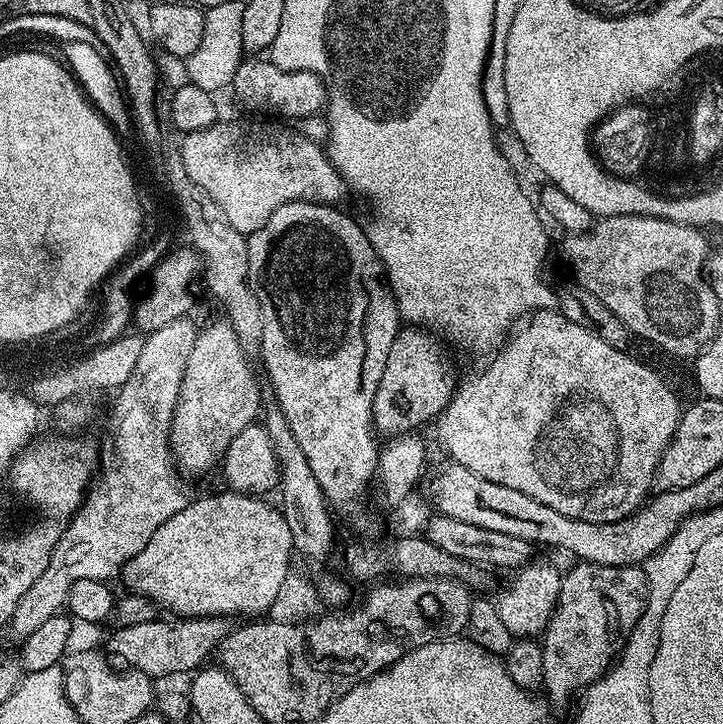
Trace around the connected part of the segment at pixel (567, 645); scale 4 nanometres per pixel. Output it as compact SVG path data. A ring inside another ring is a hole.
M573 563L573 568L560 578L560 593L552 617L542 633L542 674L543 689L553 692L560 700L568 700L572 695L588 687L612 667L628 635L636 629L644 603L648 601L648 577L640 566L610 566L602 564Z

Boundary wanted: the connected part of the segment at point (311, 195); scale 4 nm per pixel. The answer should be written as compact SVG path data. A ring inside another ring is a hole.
M268 118L256 119L260 120L228 120L225 124L217 122L206 130L189 132L183 137L184 145L178 148L190 178L218 204L230 225L245 234L257 232L259 228L266 226L274 210L295 200L339 205L339 200L346 193L346 185L339 170L329 160L327 151L296 132L292 126L285 126Z

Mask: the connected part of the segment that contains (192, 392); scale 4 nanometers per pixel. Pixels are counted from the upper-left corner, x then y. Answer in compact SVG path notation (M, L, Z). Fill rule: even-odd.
M221 318L199 331L186 358L184 381L172 415L170 437L177 463L185 473L204 472L215 460L217 463L234 434L261 415L260 384L244 347L245 341L236 333L236 327Z

